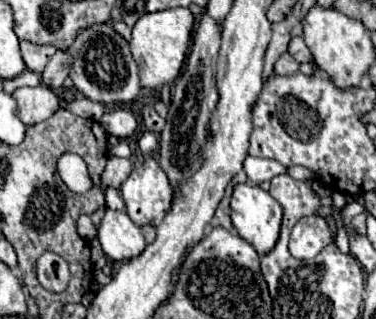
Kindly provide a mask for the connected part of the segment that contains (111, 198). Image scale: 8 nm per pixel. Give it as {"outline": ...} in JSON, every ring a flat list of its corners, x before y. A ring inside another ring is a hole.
{"outline":[[111,186,105,188,105,202,107,202,107,208,111,208,111,210,125,210,125,202,123,202,119,190,115,190]]}

